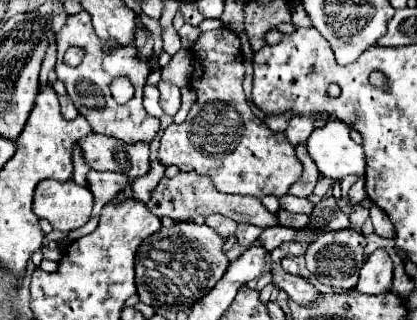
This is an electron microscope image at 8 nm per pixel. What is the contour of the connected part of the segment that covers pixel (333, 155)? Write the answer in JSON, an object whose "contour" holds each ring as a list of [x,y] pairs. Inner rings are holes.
{"contour":[[[328,120],[324,128],[318,128],[310,134],[306,146],[322,176],[334,180],[342,180],[348,174],[364,176],[364,150],[352,142],[350,128],[344,122]]]}

